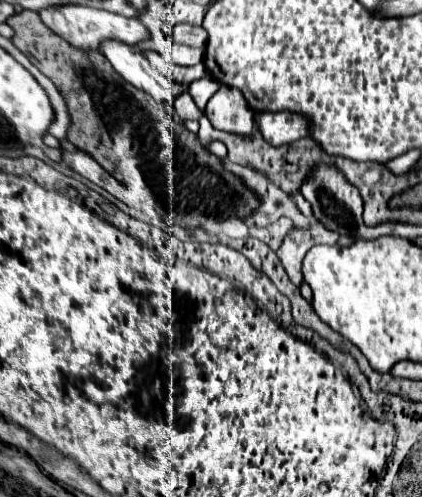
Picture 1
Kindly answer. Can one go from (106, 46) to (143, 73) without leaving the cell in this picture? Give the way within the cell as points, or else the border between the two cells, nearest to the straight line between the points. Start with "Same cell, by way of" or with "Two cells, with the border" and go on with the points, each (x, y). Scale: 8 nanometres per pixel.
Same cell, by way of (124, 65)

